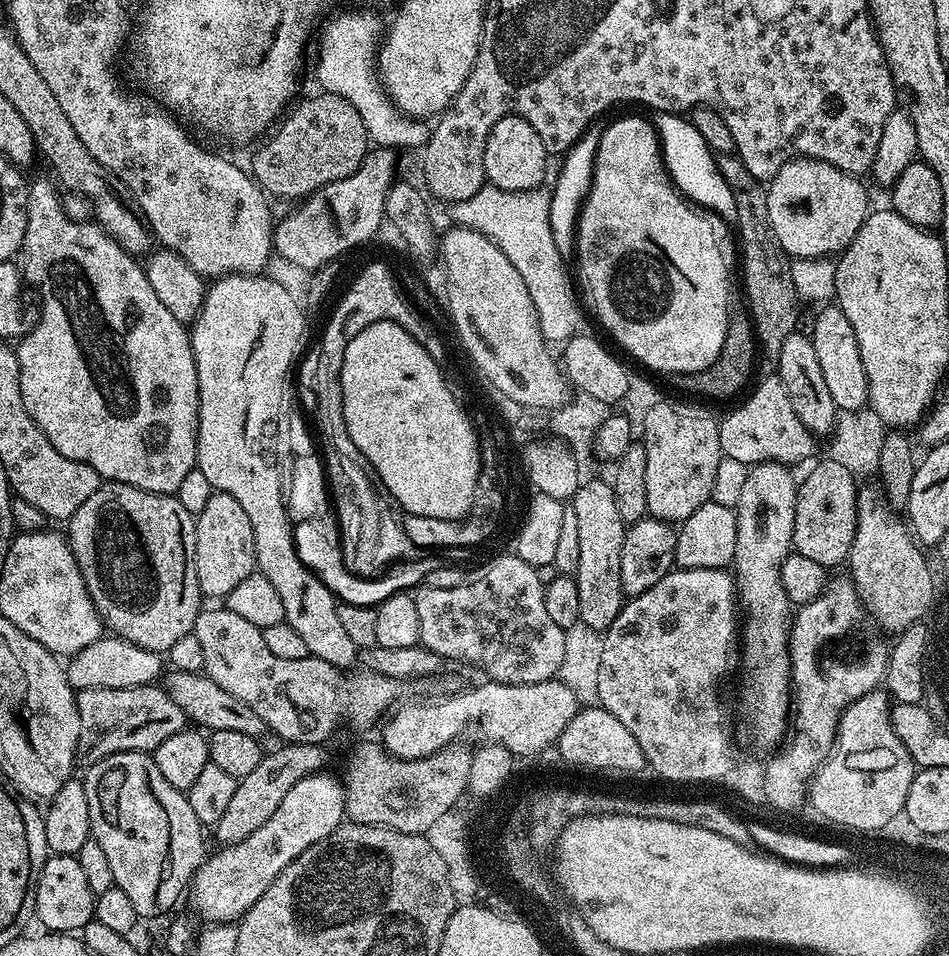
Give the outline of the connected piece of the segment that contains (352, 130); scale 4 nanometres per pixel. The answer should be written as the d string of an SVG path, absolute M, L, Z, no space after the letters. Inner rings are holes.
M326 91L319 95L293 103L252 156L251 175L269 197L285 196L293 202L307 198L328 183L354 174L370 149L368 131L354 106Z

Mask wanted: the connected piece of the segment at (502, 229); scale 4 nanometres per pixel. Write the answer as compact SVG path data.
M485 183L478 194L460 200L451 207L453 223L463 228L472 228L490 238L506 254L522 280L536 307L536 313L544 317L544 324L560 324L560 336L568 341L581 331L580 304L568 281L567 265L554 246L550 230L551 198L543 187L530 191L506 191Z

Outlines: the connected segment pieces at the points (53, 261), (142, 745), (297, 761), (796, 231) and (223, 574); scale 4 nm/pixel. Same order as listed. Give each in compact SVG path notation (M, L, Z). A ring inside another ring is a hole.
M51 179L49 180L31 181L28 190L26 230L18 253L23 279L27 283L29 280L40 295L40 321L36 325L31 325L28 335L23 337L14 348L20 371L22 402L30 418L34 418L38 430L46 434L50 446L54 446L58 454L90 466L105 481L138 486L138 490L157 492L163 496L173 495L178 490L178 486L182 486L186 474L190 474L190 470L196 467L200 395L198 394L198 370L192 353L189 329L181 320L174 318L174 314L170 314L170 310L166 310L162 302L158 302L158 294L154 294L141 263L136 262L137 257L133 253L128 252L118 242L114 242L114 238L106 234L106 230L102 230L99 224L86 220L72 220L64 213L64 208L60 204L61 193L57 185Z
M156 684L129 688L81 688L76 692L76 705L80 711L79 751L88 762L119 752L155 753L166 738L186 728L182 706L178 706L168 691Z
M284 742L279 746L281 748L274 749L269 756L268 753L261 755L258 767L237 783L234 799L228 804L222 818L218 818L218 822L214 825L217 845L237 844L242 842L242 838L250 838L250 834L254 834L254 830L258 830L258 826L262 826L262 822L266 822L266 818L270 818L270 814L278 810L290 786L302 782L302 778L319 772L325 767L323 752L325 749L319 744Z
M787 160L766 184L769 224L783 251L797 260L818 260L848 248L870 211L864 182L824 160Z
M213 491L210 502L206 502L206 507L202 514L196 517L196 541L194 542L194 570L198 574L198 586L205 597L220 596L227 598L230 590L238 586L238 582L243 582L245 578L250 578L252 572L257 571L256 551L254 550L254 526L250 522L250 517L246 515L246 510L235 498L230 498L230 494Z

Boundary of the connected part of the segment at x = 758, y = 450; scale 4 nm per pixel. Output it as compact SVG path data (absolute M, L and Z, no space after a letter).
M779 375L768 376L759 381L756 389L751 389L752 397L745 404L740 404L725 420L719 421L720 426L720 451L724 456L734 458L746 465L765 464L772 460L775 464L797 466L803 460L813 459L812 451L818 444L817 437L813 436L806 426L798 420L798 414L794 414L794 406L790 406L790 398L786 394L786 386L782 386Z

